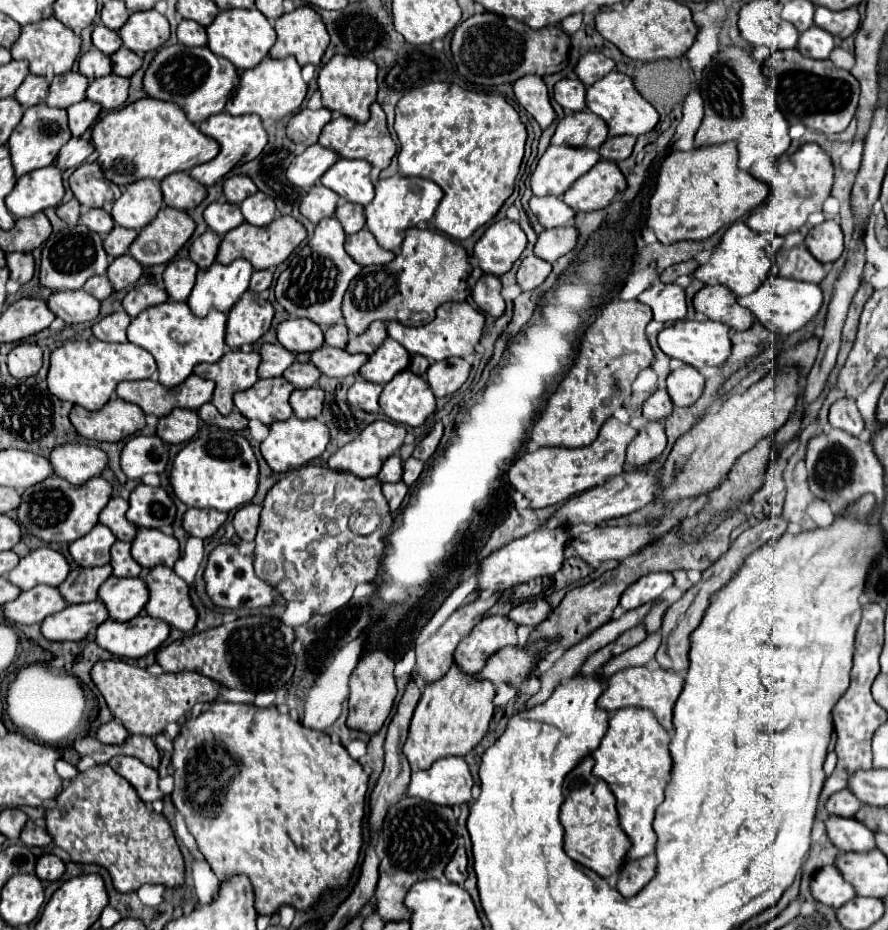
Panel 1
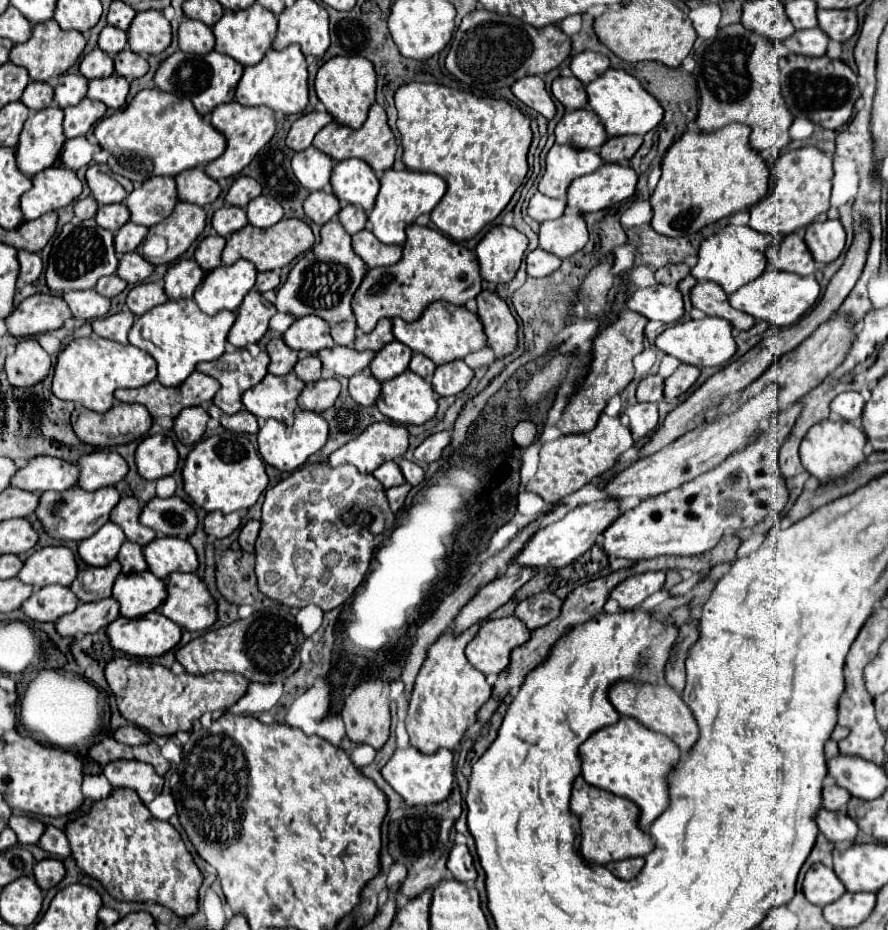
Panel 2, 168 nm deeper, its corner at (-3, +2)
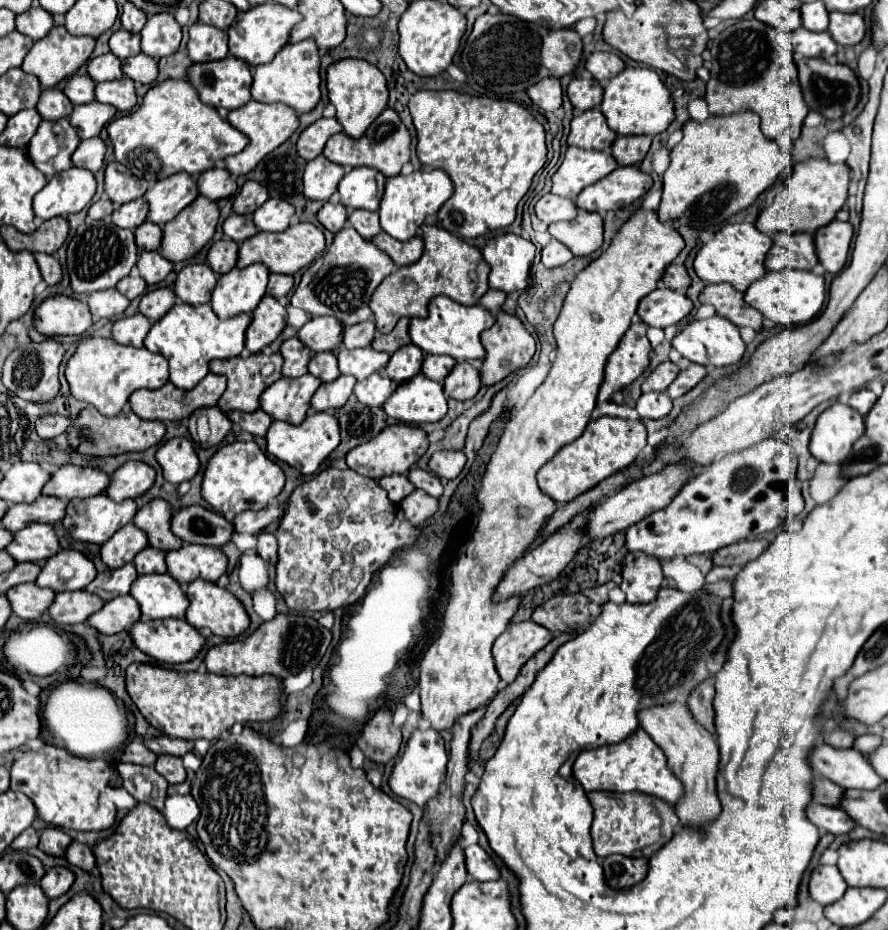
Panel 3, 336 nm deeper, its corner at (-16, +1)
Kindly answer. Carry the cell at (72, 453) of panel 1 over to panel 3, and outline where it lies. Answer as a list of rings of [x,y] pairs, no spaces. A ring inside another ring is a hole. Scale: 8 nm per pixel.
[[[128,461],[118,471],[112,473],[112,485],[108,487],[108,497],[116,503],[124,499],[136,499],[144,495],[156,479],[156,471],[142,461]]]

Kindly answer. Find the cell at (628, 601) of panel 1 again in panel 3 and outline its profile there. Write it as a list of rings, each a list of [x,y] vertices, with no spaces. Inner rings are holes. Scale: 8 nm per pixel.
[[[628,551],[622,559],[622,583],[628,603],[646,603],[656,599],[656,593],[664,581],[660,561],[652,555]]]

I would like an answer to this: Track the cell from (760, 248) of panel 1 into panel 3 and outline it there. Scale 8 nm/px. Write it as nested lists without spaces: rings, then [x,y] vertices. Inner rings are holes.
[[[728,223],[724,225],[716,237],[708,243],[704,243],[696,257],[694,257],[694,271],[704,283],[730,283],[736,291],[746,291],[748,285],[756,279],[760,279],[764,269],[764,259],[772,239],[764,233],[760,233],[752,223]]]

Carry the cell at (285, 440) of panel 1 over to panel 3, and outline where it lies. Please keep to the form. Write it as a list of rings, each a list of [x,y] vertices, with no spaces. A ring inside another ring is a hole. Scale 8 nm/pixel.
[[[310,411],[308,417],[300,425],[290,425],[284,421],[272,421],[272,425],[266,433],[266,441],[268,441],[268,453],[270,455],[296,467],[304,475],[312,475],[318,471],[320,463],[338,447],[340,427],[338,427],[338,419],[332,413]]]

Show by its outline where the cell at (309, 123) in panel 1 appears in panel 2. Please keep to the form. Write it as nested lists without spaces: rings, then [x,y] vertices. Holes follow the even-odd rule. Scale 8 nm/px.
[[[309,112],[303,114],[289,130],[287,134],[287,146],[301,152],[311,146],[315,134],[327,124],[333,122],[333,116],[329,112]]]

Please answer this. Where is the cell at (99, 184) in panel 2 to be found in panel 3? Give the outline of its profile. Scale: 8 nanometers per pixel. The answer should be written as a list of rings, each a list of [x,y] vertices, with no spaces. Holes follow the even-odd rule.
[[[112,161],[106,165],[106,183],[104,183],[104,191],[108,193],[108,197],[112,199],[112,203],[116,207],[138,199],[144,195],[140,183],[136,177],[132,177],[130,169],[120,165],[118,161]]]

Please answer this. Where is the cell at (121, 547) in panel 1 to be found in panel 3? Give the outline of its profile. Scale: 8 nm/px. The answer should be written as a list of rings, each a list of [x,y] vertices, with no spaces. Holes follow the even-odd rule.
[[[146,547],[140,551],[134,559],[138,575],[148,575],[148,573],[164,573],[166,571],[166,553],[154,547]]]

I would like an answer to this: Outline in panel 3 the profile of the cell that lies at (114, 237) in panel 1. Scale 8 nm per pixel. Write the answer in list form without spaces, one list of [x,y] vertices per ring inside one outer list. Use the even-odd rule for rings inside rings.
[[[144,221],[138,229],[136,229],[136,245],[138,249],[150,249],[156,251],[162,243],[162,227],[150,221]]]

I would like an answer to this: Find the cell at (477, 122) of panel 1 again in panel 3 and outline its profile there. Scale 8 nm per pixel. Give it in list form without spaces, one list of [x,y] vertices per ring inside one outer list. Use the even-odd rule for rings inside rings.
[[[418,91],[410,97],[408,109],[418,133],[416,155],[420,163],[448,173],[454,183],[452,197],[438,211],[440,227],[462,239],[474,239],[488,231],[512,225],[520,199],[530,189],[534,175],[546,163],[546,131],[532,113],[516,101],[472,97],[456,91]]]

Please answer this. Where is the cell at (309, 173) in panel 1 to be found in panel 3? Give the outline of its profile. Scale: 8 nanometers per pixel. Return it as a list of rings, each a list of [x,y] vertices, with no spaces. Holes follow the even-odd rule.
[[[324,155],[308,161],[304,169],[304,197],[312,201],[328,201],[344,175],[344,167],[328,161]]]

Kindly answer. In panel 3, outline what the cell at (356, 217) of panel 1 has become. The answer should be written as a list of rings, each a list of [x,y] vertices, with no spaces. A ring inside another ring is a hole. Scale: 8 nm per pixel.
[[[356,209],[348,215],[348,223],[364,237],[364,239],[372,239],[374,235],[378,235],[380,223],[378,223],[378,213],[372,211],[364,211],[364,209]]]

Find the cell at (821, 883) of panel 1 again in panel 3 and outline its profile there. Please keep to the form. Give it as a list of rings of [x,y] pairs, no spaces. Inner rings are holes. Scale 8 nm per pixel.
[[[818,865],[812,871],[810,883],[808,883],[810,897],[814,901],[818,901],[820,905],[830,905],[830,903],[838,901],[844,895],[846,887],[848,885],[842,879],[836,865]]]

